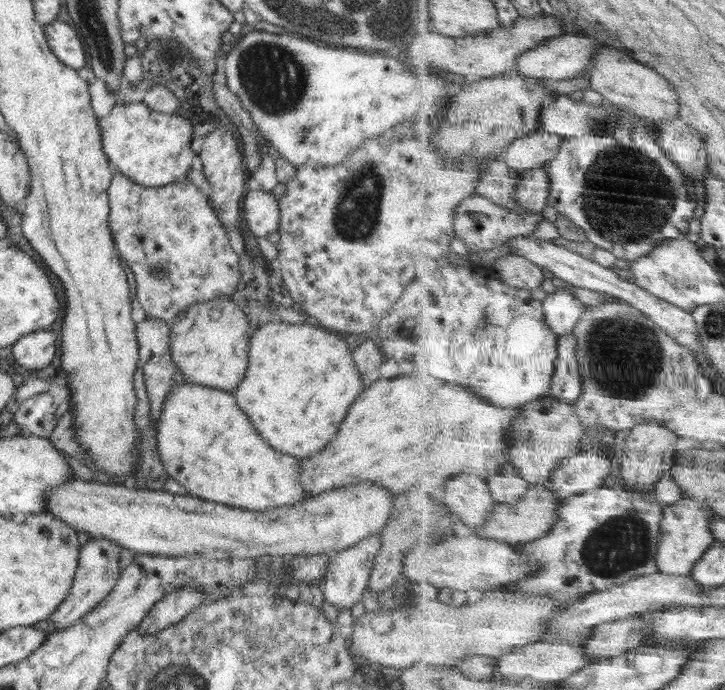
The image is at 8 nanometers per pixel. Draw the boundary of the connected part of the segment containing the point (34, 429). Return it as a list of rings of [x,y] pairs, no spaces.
[[[48,391],[20,402],[13,420],[14,424],[20,426],[19,435],[38,436],[49,440],[60,422],[54,415],[57,408],[58,404],[54,403]]]

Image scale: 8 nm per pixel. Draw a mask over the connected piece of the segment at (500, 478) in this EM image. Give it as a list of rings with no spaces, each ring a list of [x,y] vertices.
[[[504,468],[496,476],[488,478],[492,494],[500,503],[518,503],[530,490],[533,483],[526,480],[520,473],[516,474],[509,468]]]

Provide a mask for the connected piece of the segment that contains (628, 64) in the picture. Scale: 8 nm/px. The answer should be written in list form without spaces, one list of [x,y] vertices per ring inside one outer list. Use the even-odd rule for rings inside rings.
[[[615,47],[600,51],[582,75],[589,79],[593,90],[600,92],[605,101],[614,106],[628,108],[642,117],[655,120],[674,120],[681,114],[682,104],[674,86],[656,70]]]

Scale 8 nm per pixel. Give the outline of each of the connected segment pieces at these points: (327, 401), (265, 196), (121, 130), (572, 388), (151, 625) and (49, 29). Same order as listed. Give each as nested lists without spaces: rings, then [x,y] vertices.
[[[279,320],[260,326],[257,332],[251,332],[249,338],[248,370],[245,373],[244,378],[240,381],[240,384],[238,384],[232,393],[235,396],[235,401],[240,407],[240,410],[242,410],[242,412],[244,412],[244,414],[252,421],[252,425],[254,425],[254,429],[260,434],[260,437],[276,451],[300,458],[309,457],[315,455],[330,441],[336,438],[338,428],[340,428],[340,424],[344,422],[344,416],[346,416],[346,412],[348,412],[348,406],[350,406],[350,404],[356,400],[356,396],[366,388],[360,378],[358,367],[356,367],[356,363],[354,363],[354,359],[352,359],[351,341],[352,339],[348,336],[336,334],[318,326],[311,326],[306,323],[288,324],[282,323]]]
[[[252,189],[244,198],[242,210],[244,210],[244,220],[254,236],[268,237],[277,231],[280,211],[272,192]]]
[[[144,102],[115,104],[110,114],[97,121],[102,148],[113,170],[146,187],[161,187],[182,180],[196,156],[190,148],[192,123],[175,113],[152,110]]]
[[[576,334],[565,335],[559,344],[560,358],[553,385],[548,396],[556,397],[572,403],[577,401],[584,392],[583,380],[580,375],[580,363],[576,357]]]
[[[188,585],[156,601],[137,626],[141,635],[159,633],[163,628],[180,622],[192,610],[204,607],[205,594]]]
[[[54,20],[43,26],[45,37],[60,62],[77,71],[86,66],[86,48],[77,30],[72,30],[64,21]]]

